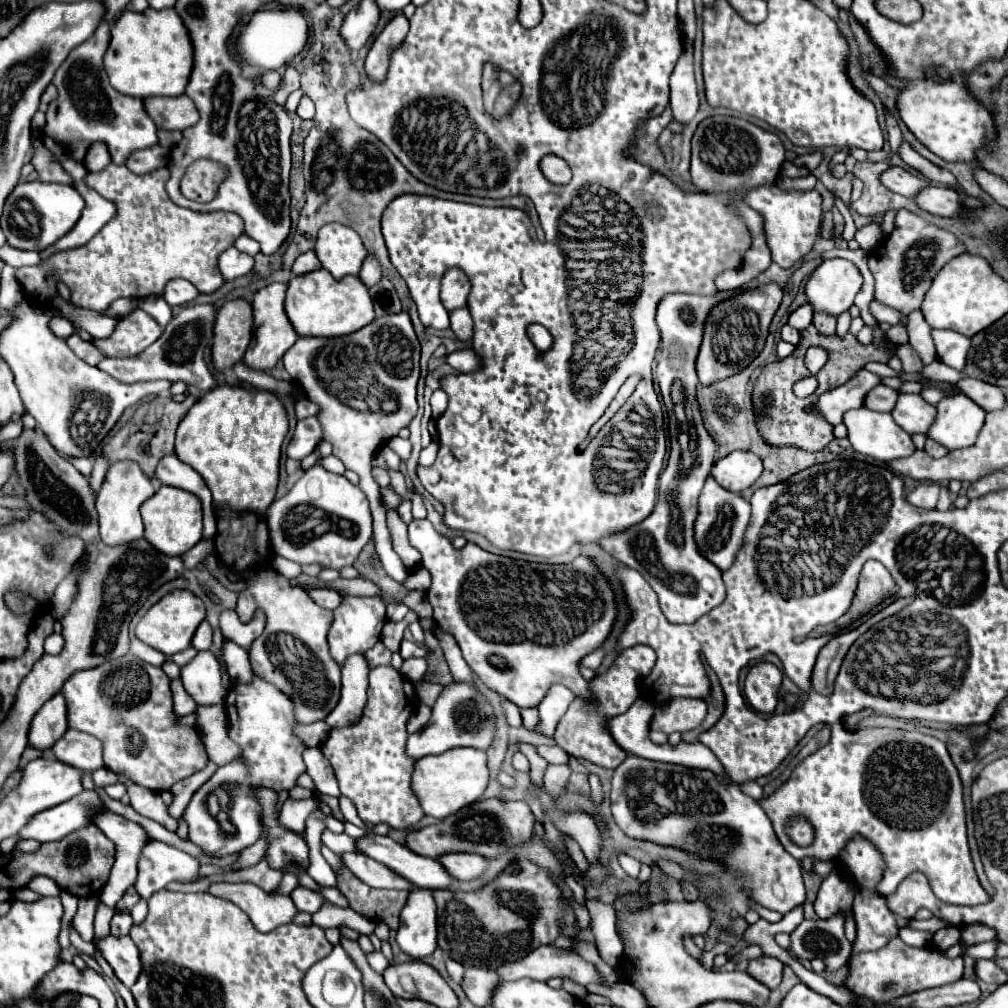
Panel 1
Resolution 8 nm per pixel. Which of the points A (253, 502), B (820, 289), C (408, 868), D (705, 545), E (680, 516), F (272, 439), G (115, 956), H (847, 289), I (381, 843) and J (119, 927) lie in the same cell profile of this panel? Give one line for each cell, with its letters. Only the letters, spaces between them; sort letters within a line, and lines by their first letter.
A F
B H
C I
D
E
G
J

